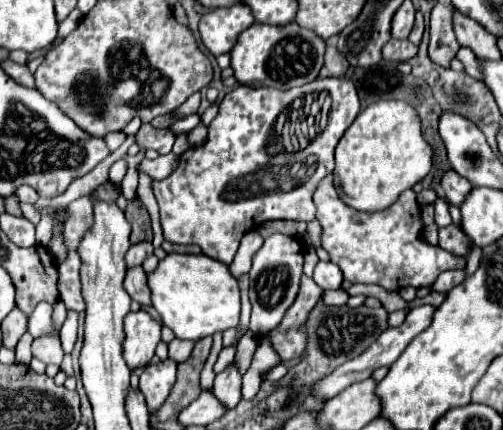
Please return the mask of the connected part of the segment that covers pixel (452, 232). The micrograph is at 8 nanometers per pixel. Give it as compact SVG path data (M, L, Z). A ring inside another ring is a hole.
M454 224L452 226L444 226L438 230L438 236L440 236L440 248L452 252L452 254L458 254L458 256L468 256L468 246L470 246L470 240L464 232L460 232Z

